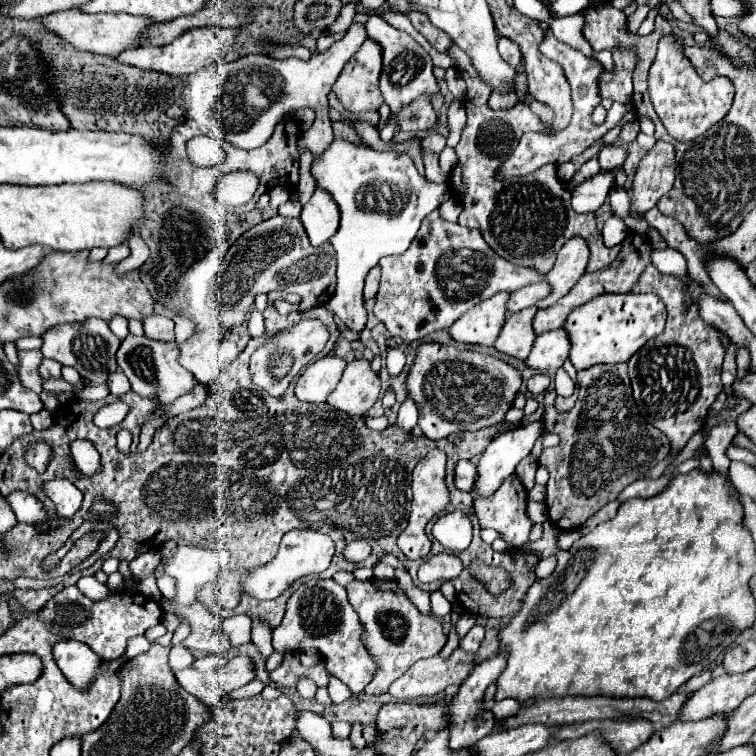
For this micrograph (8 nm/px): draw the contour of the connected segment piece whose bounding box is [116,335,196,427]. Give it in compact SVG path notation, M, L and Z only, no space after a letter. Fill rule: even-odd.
M128 335L116 353L116 361L118 361L118 367L122 369L122 373L128 377L134 393L138 393L140 397L152 397L154 401L158 401L154 411L150 411L140 421L140 427L144 427L148 421L152 421L160 407L174 403L178 397L190 393L196 385L194 375L178 363L178 345L176 343L162 343L162 341L152 341L148 337Z

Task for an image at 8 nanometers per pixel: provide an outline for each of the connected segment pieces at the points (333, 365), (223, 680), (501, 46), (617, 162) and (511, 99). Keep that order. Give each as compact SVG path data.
M328 353L306 367L296 383L296 397L308 403L324 403L332 389L338 385L348 361L336 353Z
M246 655L234 657L232 661L228 661L224 667L216 671L216 685L218 689L224 689L226 693L246 685L252 679L254 679L254 669L252 669L250 657Z
M500 37L500 39L498 39L498 51L500 51L500 55L502 55L510 65L514 65L514 67L520 65L522 55L520 55L518 45L516 45L512 39L508 39L508 37Z
M606 145L606 147L602 147L602 151L598 155L598 161L600 161L602 171L612 171L616 167L622 167L624 157L626 157L626 149L624 147Z
M496 93L494 97L488 99L488 107L490 107L490 109L512 109L512 107L514 107L518 102L518 97L514 97L514 95L502 97L502 95Z

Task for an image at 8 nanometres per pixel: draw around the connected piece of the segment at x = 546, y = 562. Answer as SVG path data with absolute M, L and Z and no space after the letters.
M556 557L540 559L540 561L538 561L538 565L536 565L536 571L534 571L534 573L536 573L536 579L544 579L544 577L552 575L554 567L556 567Z

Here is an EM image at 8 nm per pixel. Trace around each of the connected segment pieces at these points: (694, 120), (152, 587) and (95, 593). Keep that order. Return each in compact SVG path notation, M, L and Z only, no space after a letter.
M674 33L664 35L658 43L658 53L650 67L648 91L660 121L668 133L680 142L694 141L710 125L718 123L728 113L734 97L732 81L728 81L728 77L716 75L712 81L704 81L700 77L692 61L684 55L682 37Z
M154 571L151 572L145 579L138 581L139 590L143 595L154 600L161 598L161 593L157 587Z
M82 577L82 579L78 579L76 585L88 599L94 599L94 601L100 601L110 593L110 589L102 583L98 583L96 577Z

